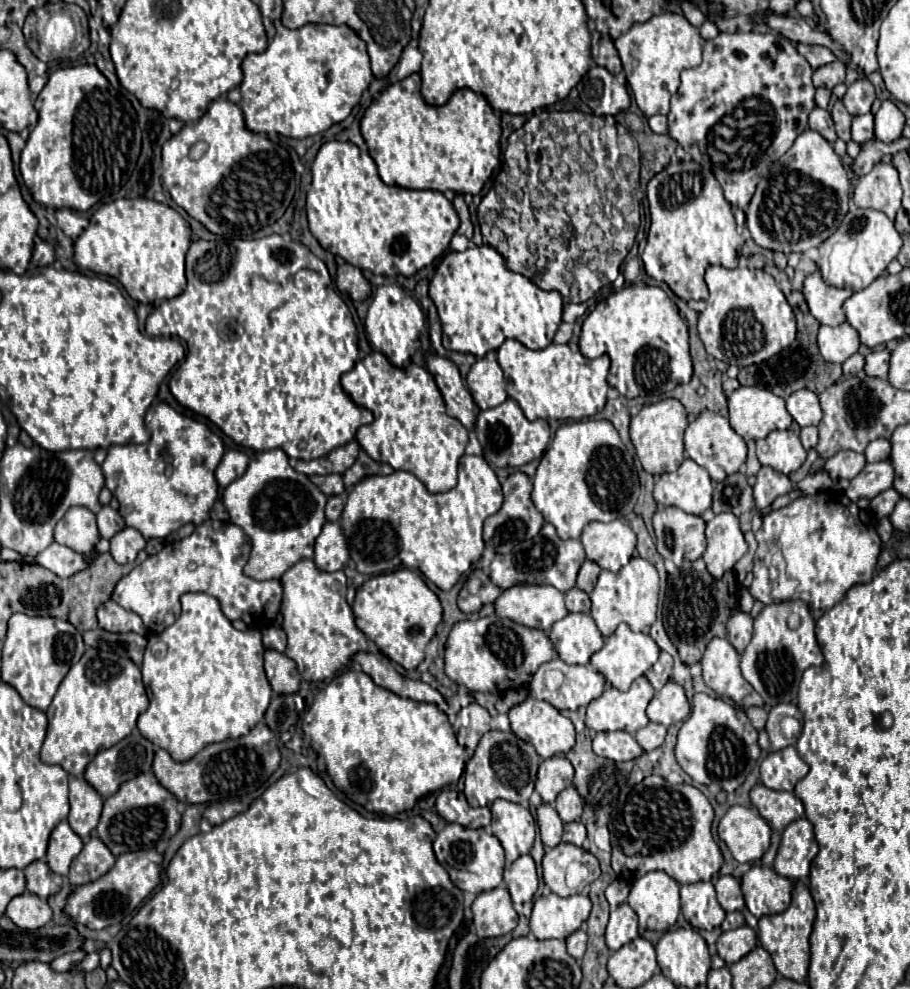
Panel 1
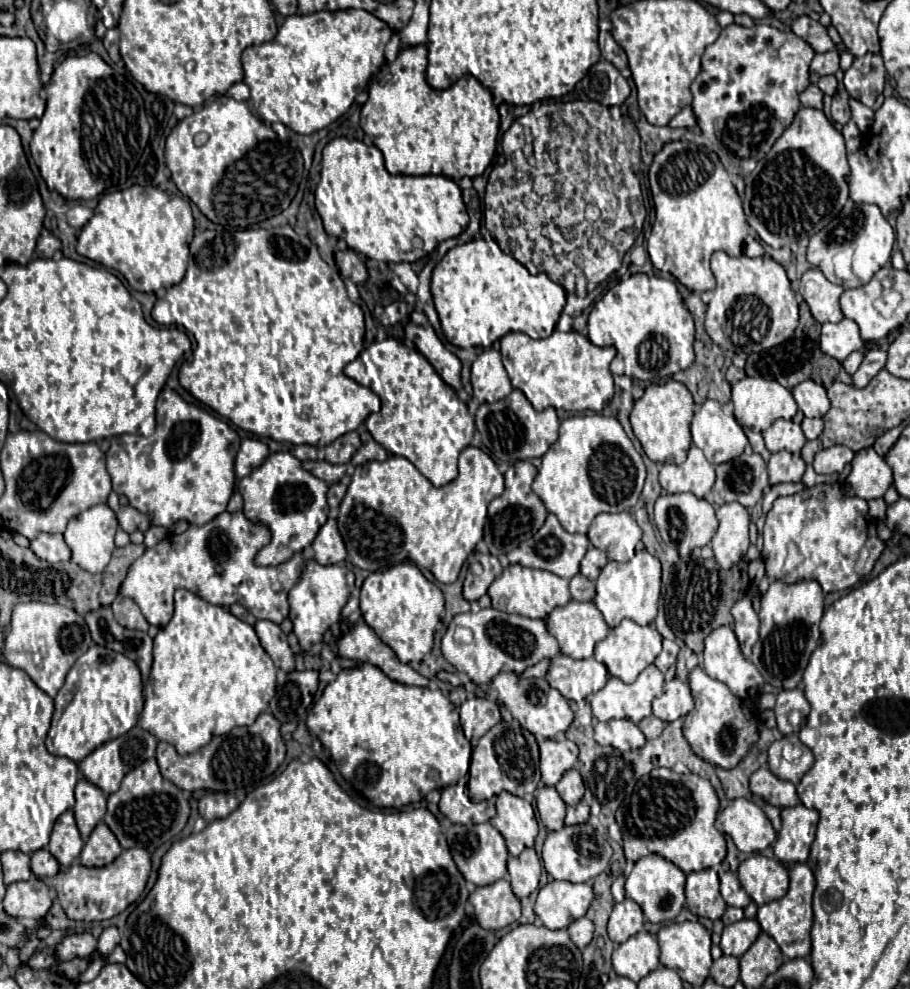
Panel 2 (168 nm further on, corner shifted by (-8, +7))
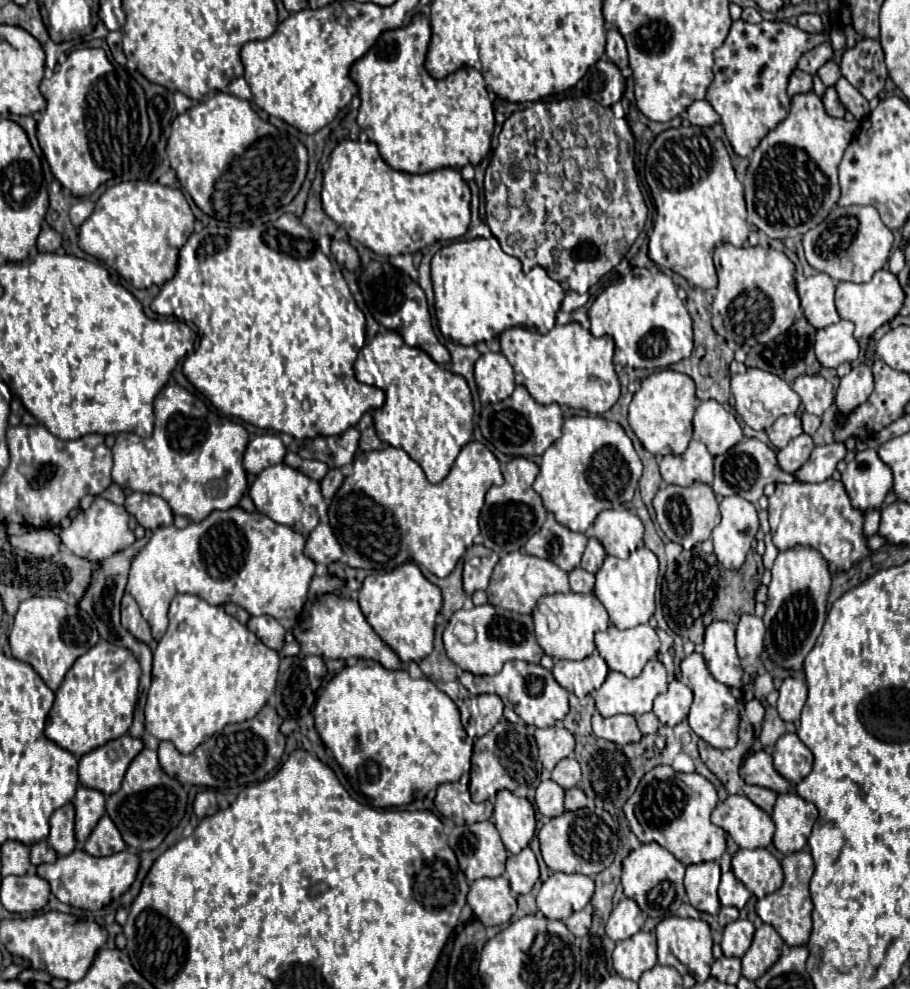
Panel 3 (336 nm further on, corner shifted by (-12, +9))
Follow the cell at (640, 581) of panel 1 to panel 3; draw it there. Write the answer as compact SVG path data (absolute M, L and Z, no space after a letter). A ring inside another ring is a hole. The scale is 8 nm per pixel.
M637 548L631 552L627 560L607 556L603 566L599 568L597 582L595 582L595 596L601 600L605 610L609 612L611 622L619 628L633 628L639 624L649 622L655 612L655 590L657 590L657 574L659 574L659 560L647 548Z

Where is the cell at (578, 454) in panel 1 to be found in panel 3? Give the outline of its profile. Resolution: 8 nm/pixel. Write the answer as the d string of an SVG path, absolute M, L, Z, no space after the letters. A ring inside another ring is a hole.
M571 416L563 422L563 436L545 450L533 488L559 524L587 532L601 510L619 508L635 496L641 474L643 464L621 424L603 416Z

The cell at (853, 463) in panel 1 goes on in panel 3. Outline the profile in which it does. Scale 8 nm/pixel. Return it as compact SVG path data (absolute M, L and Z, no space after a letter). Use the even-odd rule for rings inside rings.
M841 442L817 446L811 452L811 458L803 464L803 468L795 476L801 482L823 482L833 476L833 472L837 470L837 462L843 460L845 454L847 450L845 444Z

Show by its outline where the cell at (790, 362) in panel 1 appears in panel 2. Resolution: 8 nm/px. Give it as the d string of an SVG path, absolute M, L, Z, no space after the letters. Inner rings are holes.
M807 310L807 320L799 320L799 326L797 326L793 338L779 344L777 348L773 348L769 352L759 354L759 360L753 364L753 368L757 370L759 376L775 378L777 382L781 382L789 390L795 384L799 384L803 380L809 380L809 378L815 378L817 384L823 384L823 380L833 382L837 378L839 370L841 370L841 364L835 358L829 358L819 350L819 334L821 334L821 324L815 322L815 318ZM779 368L783 368L783 370L779 372Z

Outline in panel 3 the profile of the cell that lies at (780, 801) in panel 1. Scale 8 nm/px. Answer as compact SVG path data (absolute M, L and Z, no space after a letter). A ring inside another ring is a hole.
M765 750L753 752L749 758L743 760L741 766L741 776L747 784L763 786L769 788L777 794L787 794L791 790L791 782L785 780L775 768L773 768L773 758Z

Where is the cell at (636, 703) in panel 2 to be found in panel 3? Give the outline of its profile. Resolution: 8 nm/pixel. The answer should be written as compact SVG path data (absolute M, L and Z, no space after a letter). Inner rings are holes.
M653 658L647 662L643 672L637 678L627 678L621 672L609 672L607 680L603 682L601 688L593 692L597 710L601 716L615 716L615 714L631 714L631 716L641 716L653 708L653 700L657 694L663 694L667 690L667 670L665 666Z

